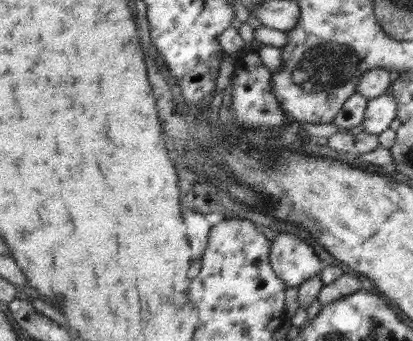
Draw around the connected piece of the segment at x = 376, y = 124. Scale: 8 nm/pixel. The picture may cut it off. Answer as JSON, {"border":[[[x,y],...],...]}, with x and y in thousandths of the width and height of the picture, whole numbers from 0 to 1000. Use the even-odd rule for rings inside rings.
{"border":[[[939,273],[889,290],[881,343],[872,364],[879,387],[910,405],[920,387],[939,375],[942,361],[959,343],[959,305]]]}

